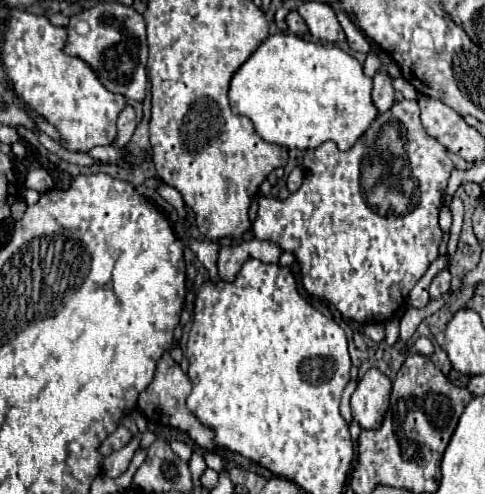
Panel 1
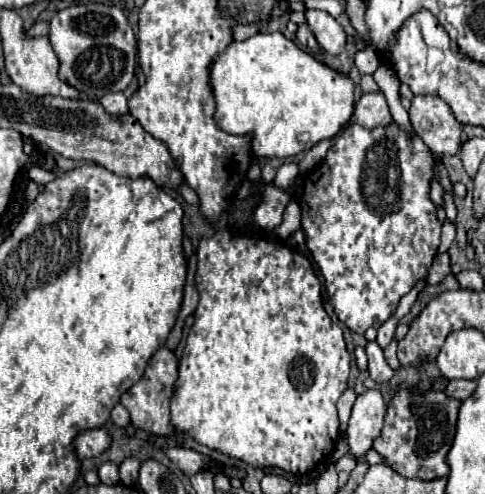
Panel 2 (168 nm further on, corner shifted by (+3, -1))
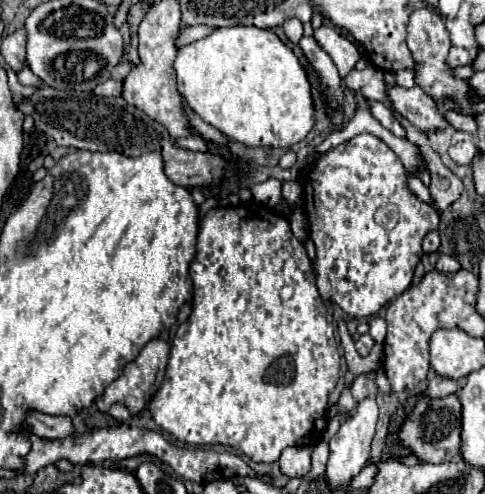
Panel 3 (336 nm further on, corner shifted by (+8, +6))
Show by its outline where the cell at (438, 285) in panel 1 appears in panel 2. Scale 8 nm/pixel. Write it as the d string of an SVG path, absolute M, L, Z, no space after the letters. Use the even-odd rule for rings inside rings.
M441 253L435 257L431 269L429 269L429 275L427 275L427 283L429 285L437 285L441 283L447 275L451 273L451 267L449 267L449 255L447 253Z

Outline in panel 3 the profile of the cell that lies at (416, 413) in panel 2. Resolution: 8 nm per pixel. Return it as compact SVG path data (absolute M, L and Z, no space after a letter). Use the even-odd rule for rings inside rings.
M456 394L446 398L420 398L400 428L400 442L408 446L422 462L438 464L460 460L460 400Z

